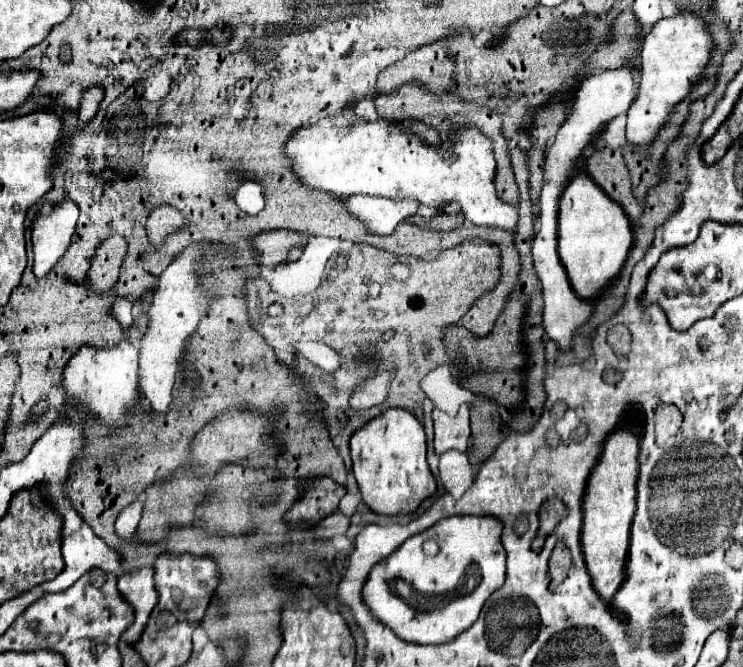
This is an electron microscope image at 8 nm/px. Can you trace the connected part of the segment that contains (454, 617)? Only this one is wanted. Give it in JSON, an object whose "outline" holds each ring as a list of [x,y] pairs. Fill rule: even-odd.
{"outline":[[[454,516],[440,520],[432,528],[408,538],[388,560],[374,566],[364,584],[366,606],[376,618],[394,628],[402,640],[416,644],[454,640],[476,622],[484,602],[504,584],[506,552],[500,534],[502,524],[498,518]],[[430,538],[440,548],[436,556],[428,556],[422,550],[422,544]],[[458,586],[460,590],[468,590],[468,594],[460,596],[456,592]],[[426,596],[450,596],[450,600],[430,608]]]}

